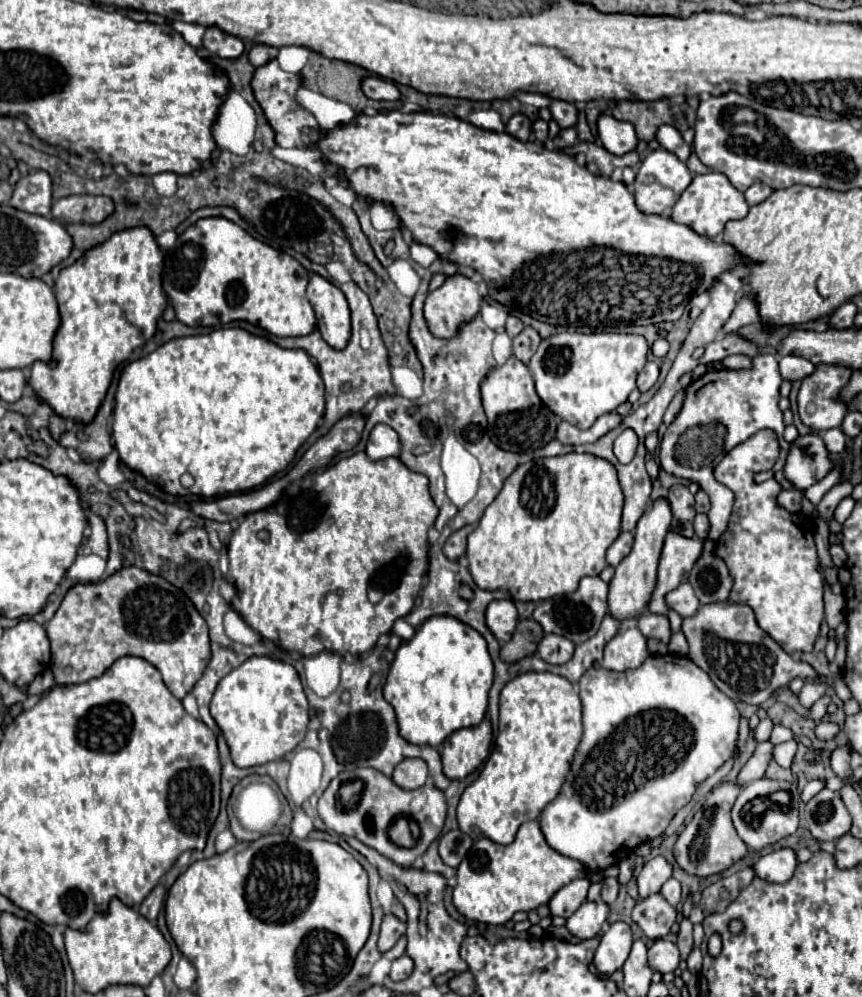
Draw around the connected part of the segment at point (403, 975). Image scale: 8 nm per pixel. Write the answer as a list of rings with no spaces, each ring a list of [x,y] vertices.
[[[401,955],[399,959],[393,961],[389,977],[393,981],[403,981],[403,979],[407,979],[411,975],[411,971],[413,971],[413,959],[409,955]]]

